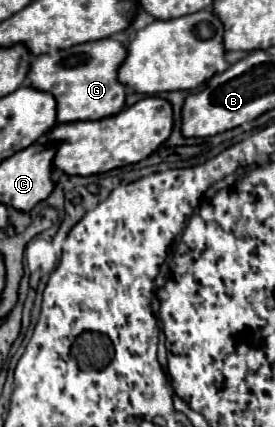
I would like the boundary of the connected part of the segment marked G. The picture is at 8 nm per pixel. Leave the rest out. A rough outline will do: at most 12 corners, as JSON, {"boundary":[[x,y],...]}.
{"boundary":[[113,38],[35,56],[29,84],[57,100],[57,122],[125,106]]}

